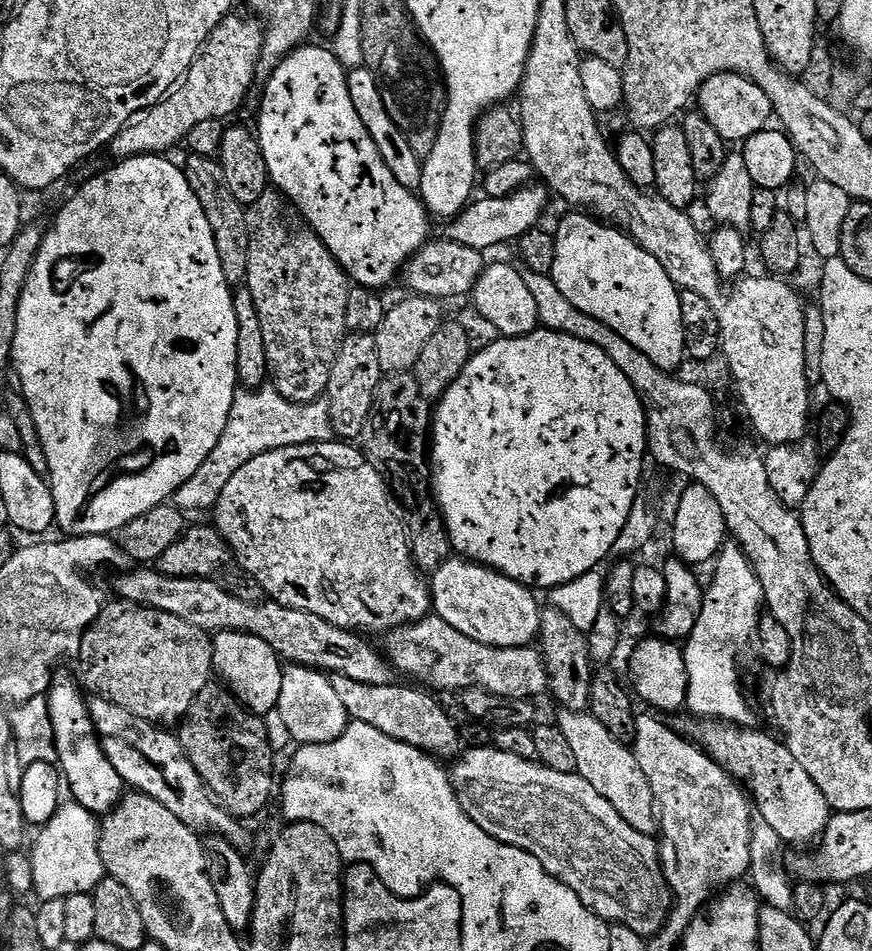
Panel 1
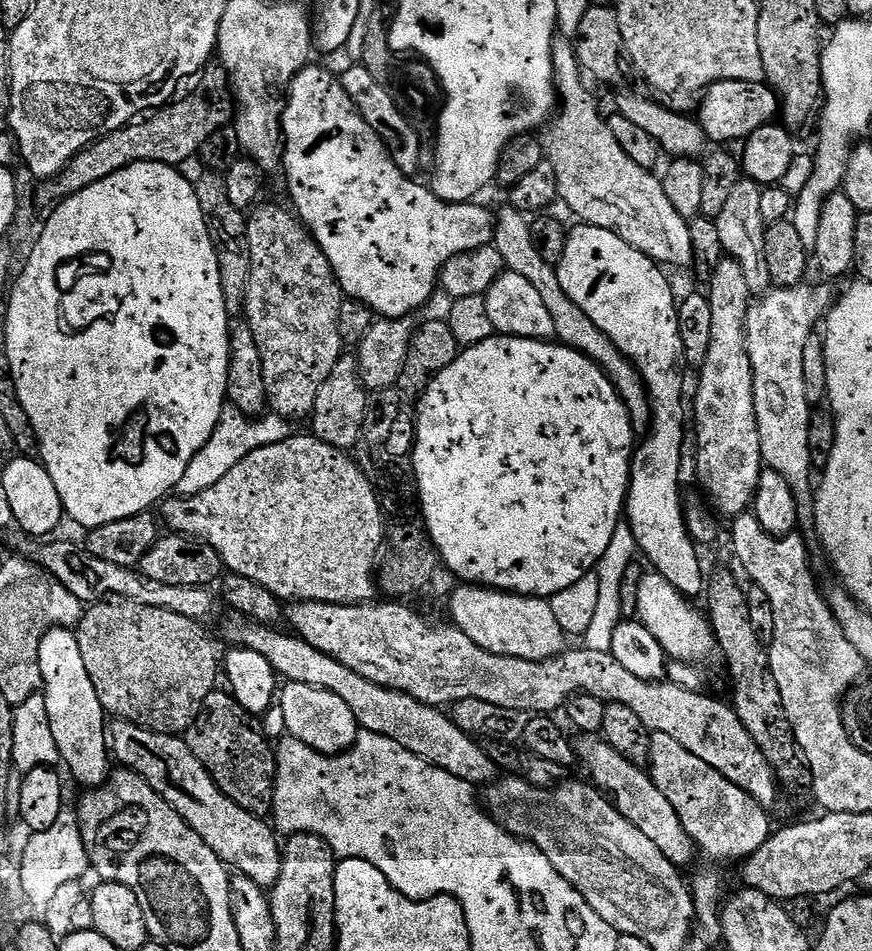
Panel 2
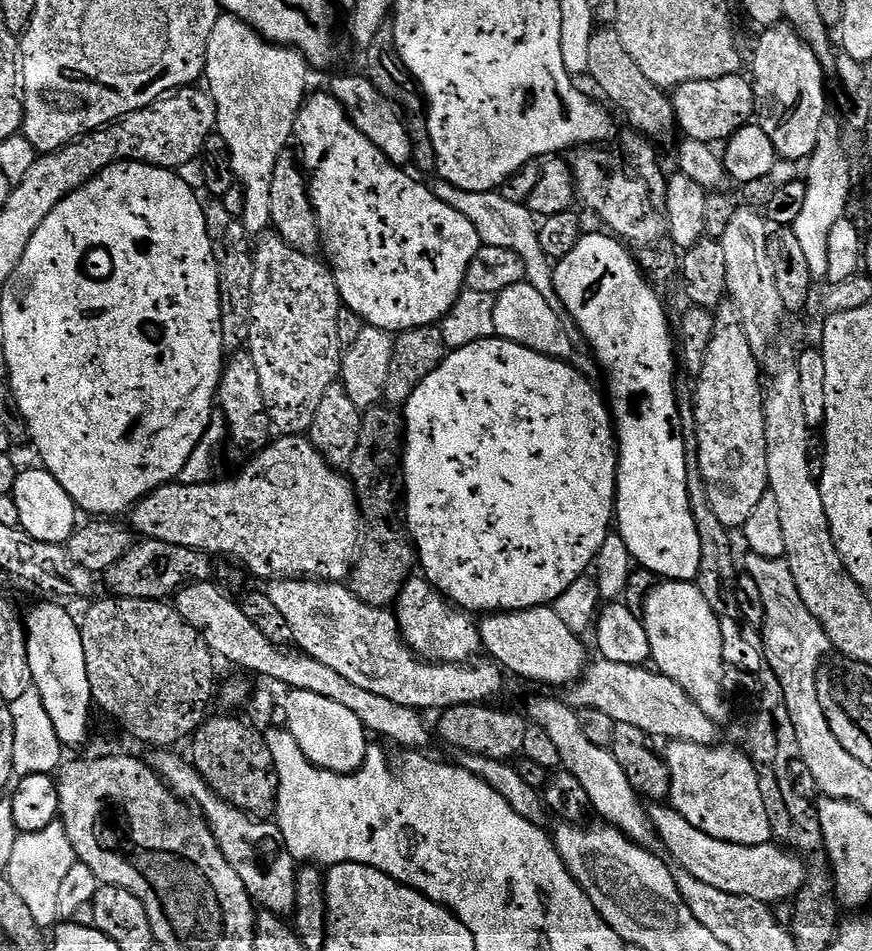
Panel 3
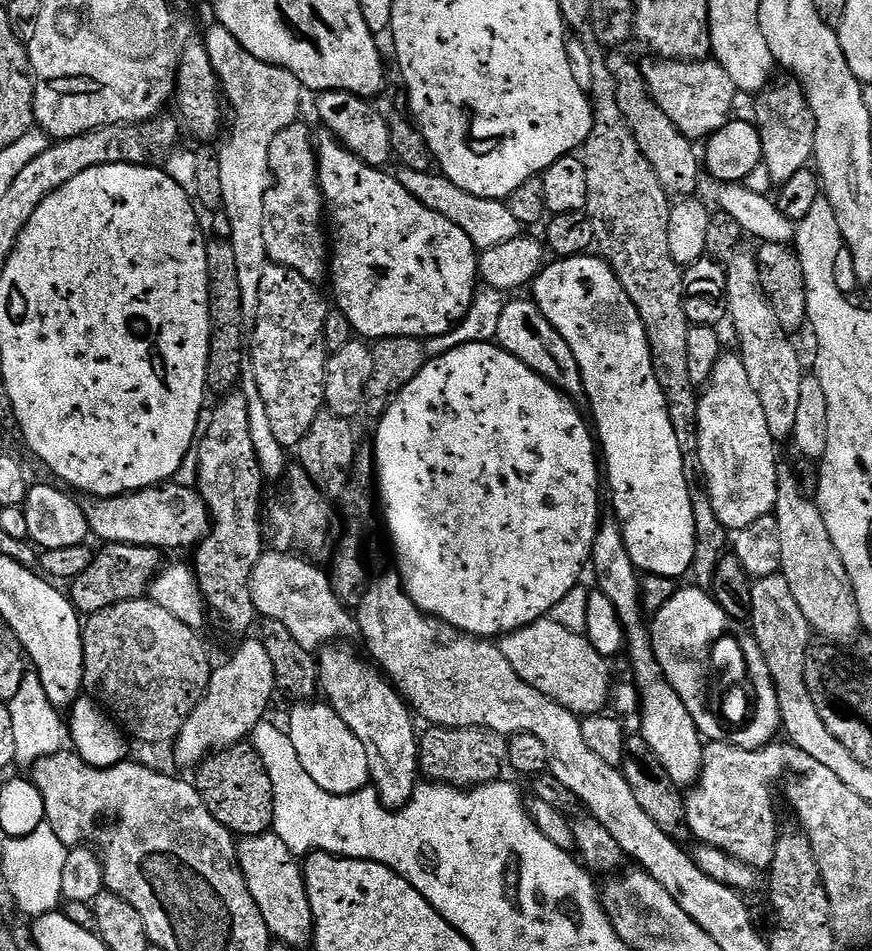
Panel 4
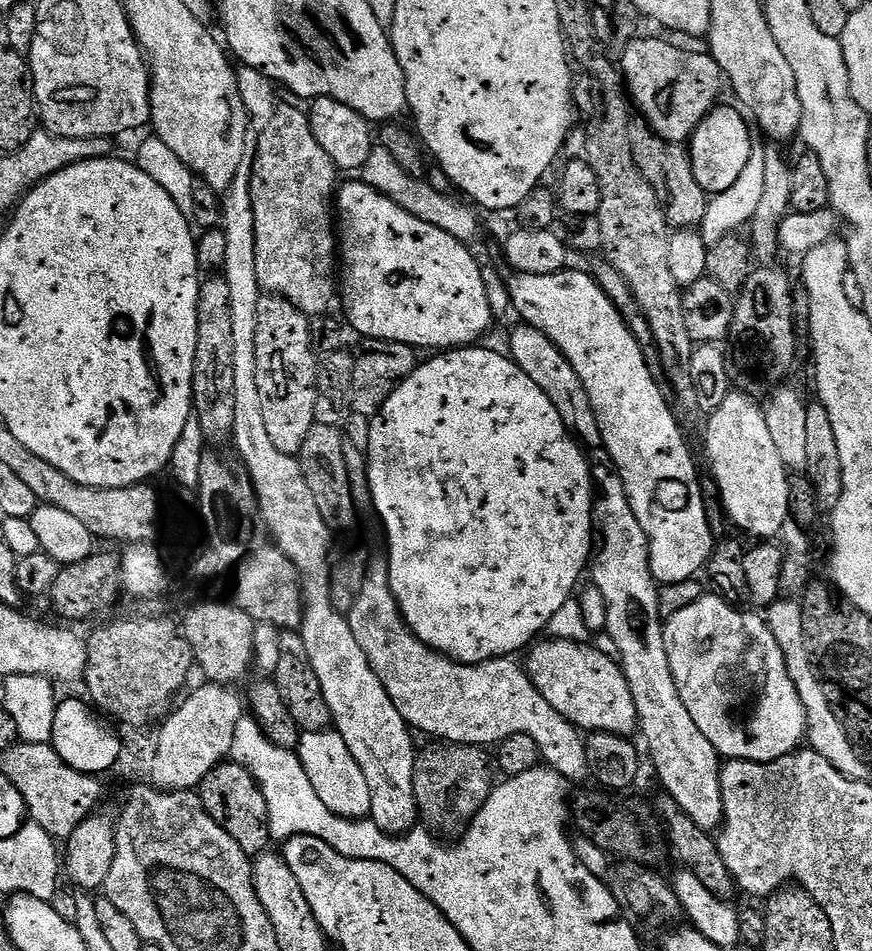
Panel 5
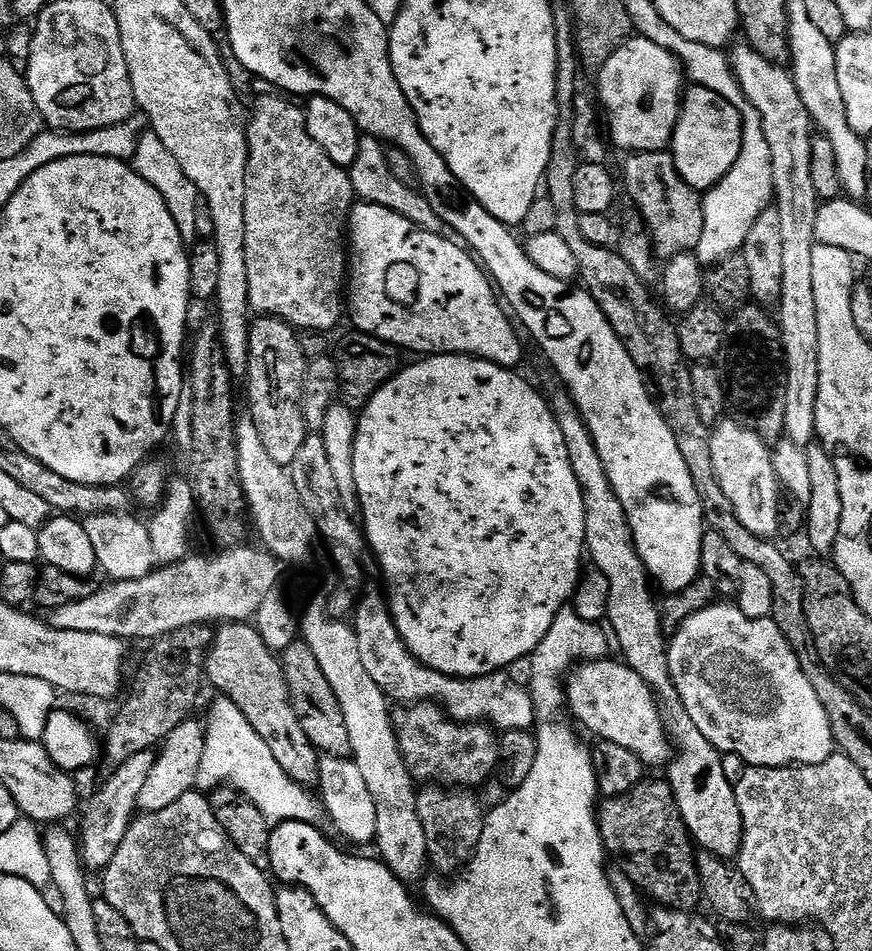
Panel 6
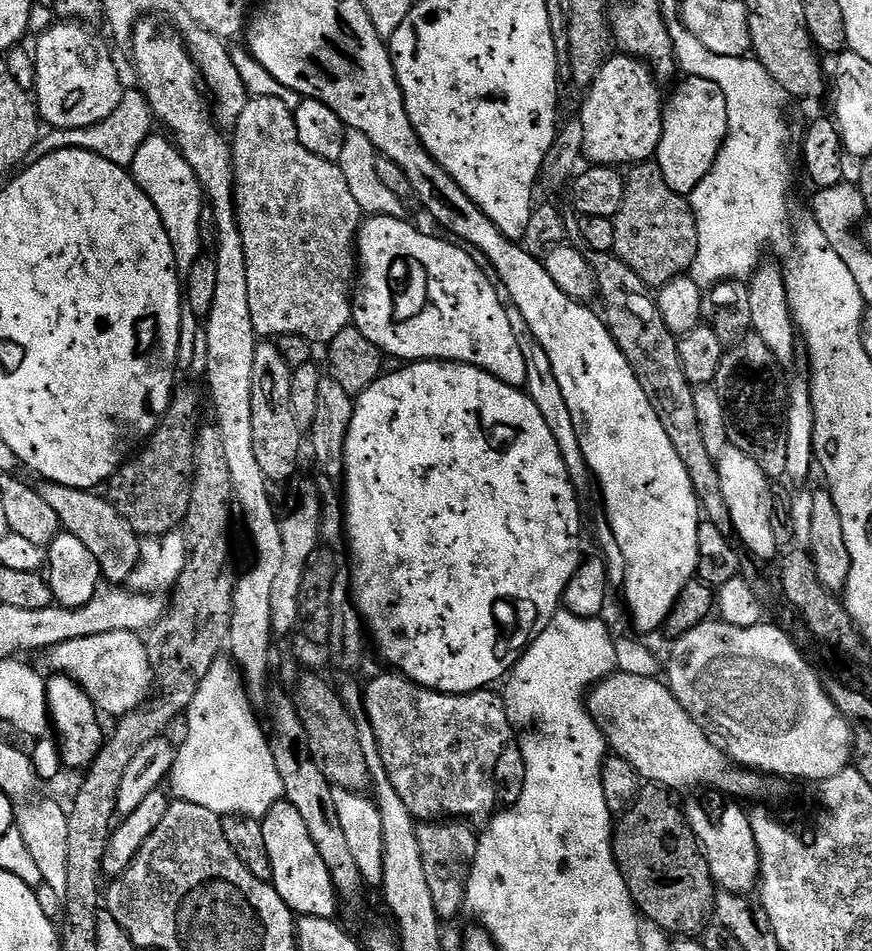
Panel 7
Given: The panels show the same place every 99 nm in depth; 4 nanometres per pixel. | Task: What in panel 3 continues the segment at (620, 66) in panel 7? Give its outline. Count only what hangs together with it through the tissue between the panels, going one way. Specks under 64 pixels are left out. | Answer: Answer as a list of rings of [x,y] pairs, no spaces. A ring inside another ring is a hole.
[[[743,75],[686,82],[671,93],[672,105],[676,111],[676,123],[679,131],[687,139],[697,140],[703,144],[715,145],[716,140],[727,142],[728,139],[744,128],[753,119],[756,111],[756,95],[752,89],[751,79]]]

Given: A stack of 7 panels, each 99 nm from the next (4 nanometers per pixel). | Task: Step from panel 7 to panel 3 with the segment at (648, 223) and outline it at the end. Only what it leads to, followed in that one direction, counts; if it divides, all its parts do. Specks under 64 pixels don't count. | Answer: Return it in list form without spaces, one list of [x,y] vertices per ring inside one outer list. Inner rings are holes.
[[[601,27],[590,38],[587,75],[592,76],[593,82],[612,99],[611,107],[617,113],[620,111],[640,135],[647,136],[653,142],[661,142],[660,140],[666,139],[672,131],[677,131],[676,111],[671,95],[654,82],[650,82],[650,78],[642,74],[642,70],[638,70],[634,58],[626,54],[626,46],[622,46],[622,38],[618,38],[615,27]]]

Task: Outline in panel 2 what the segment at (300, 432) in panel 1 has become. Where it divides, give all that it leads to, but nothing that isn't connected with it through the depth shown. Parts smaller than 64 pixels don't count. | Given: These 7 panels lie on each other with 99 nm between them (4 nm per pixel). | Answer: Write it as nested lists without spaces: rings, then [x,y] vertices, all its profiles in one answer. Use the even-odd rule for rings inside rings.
[[[225,406],[214,434],[210,434],[210,442],[206,442],[206,446],[202,446],[202,450],[194,454],[190,466],[186,466],[186,474],[182,474],[182,482],[178,482],[175,495],[193,496],[202,494],[202,490],[210,490],[210,486],[222,482],[222,478],[226,478],[226,474],[230,474],[230,470],[234,470],[234,466],[238,466],[238,462],[242,462],[242,458],[246,458],[254,450],[270,446],[274,442],[282,442],[293,435],[293,425],[283,416],[265,414],[257,418],[247,416],[237,408]]]

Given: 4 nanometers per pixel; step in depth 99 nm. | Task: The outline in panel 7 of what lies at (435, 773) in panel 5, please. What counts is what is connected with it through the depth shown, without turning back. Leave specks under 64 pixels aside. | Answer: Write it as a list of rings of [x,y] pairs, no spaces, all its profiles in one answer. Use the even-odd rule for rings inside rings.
[[[424,822],[417,827],[416,833],[418,846],[422,846],[422,867],[430,886],[430,898],[434,898],[434,910],[441,921],[448,922],[465,911],[468,879],[476,857],[477,829],[468,822]]]

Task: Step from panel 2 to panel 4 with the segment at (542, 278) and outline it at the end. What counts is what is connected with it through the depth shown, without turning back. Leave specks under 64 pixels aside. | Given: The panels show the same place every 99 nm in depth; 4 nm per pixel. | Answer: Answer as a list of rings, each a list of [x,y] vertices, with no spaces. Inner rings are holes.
[[[403,166],[397,169],[394,172],[396,180],[402,182],[402,186],[406,186],[406,190],[410,190],[410,194],[414,194],[414,198],[418,198],[422,206],[426,206],[426,210],[434,210],[442,214],[442,218],[450,218],[454,226],[466,230],[466,238],[470,238],[476,249],[493,248],[504,240],[513,240],[522,234],[522,225],[518,222],[518,218],[514,218],[514,214],[510,214],[505,201],[466,194],[462,186],[454,186],[454,182],[450,182],[444,175],[437,174],[435,171],[410,170]]]

